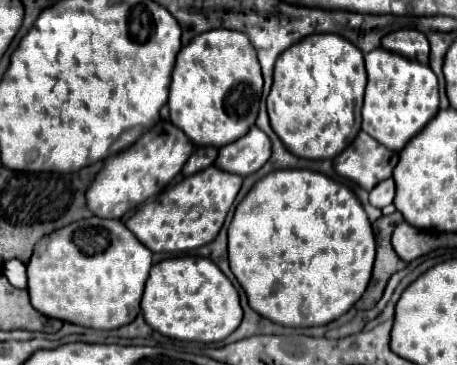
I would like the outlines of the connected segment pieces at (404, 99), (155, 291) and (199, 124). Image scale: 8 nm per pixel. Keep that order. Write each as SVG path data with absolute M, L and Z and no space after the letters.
M376 48L364 56L368 86L362 106L362 130L380 140L388 150L400 152L438 112L438 80L430 66L412 62L390 50Z
M184 256L152 266L142 296L142 316L150 328L168 338L208 344L224 340L240 326L242 306L236 288L212 260Z
M210 30L196 36L176 58L170 84L170 120L196 146L222 148L242 138L256 122L262 72L250 40L236 30Z

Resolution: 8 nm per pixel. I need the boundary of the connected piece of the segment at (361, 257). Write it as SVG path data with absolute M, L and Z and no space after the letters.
M274 170L268 176L264 176L262 180L258 180L252 190L246 194L246 198L236 206L234 218L230 222L228 228L228 260L230 260L230 268L238 280L238 284L244 288L250 308L256 310L260 316L282 324L282 326L292 326L292 328L300 328L304 326L324 326L332 320L336 320L338 316L342 316L344 312L350 310L350 306L364 294L366 284L370 280L372 274L372 264L374 264L374 250L376 250L376 240L374 240L374 231L362 204L358 202L358 198L354 196L352 190L348 190L344 184L334 182L332 178L320 174L320 172L312 172L312 170Z

